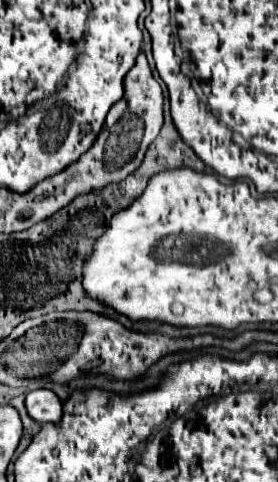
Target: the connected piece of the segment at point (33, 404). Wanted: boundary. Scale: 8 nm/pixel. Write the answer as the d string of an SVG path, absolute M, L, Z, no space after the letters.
M45 389L31 391L25 397L25 407L29 417L39 425L45 425L45 423L57 425L61 421L61 401L53 391L45 391Z

